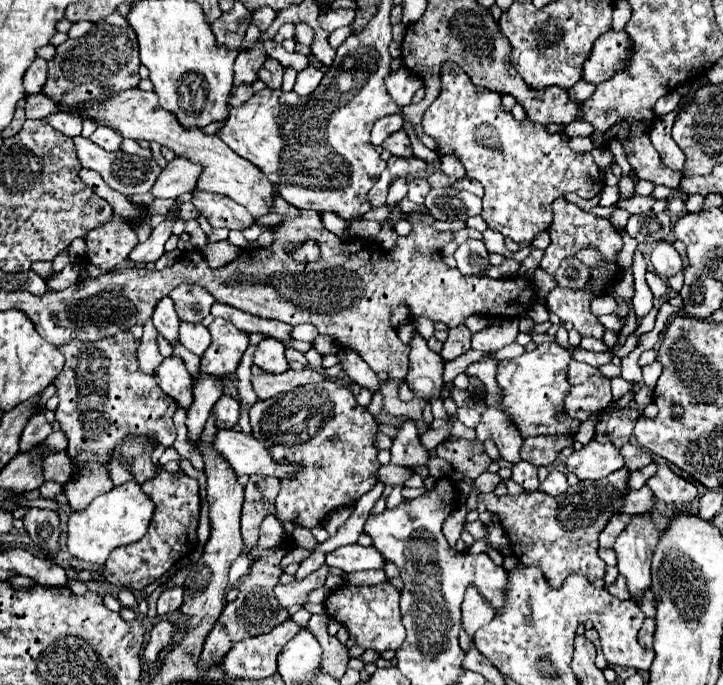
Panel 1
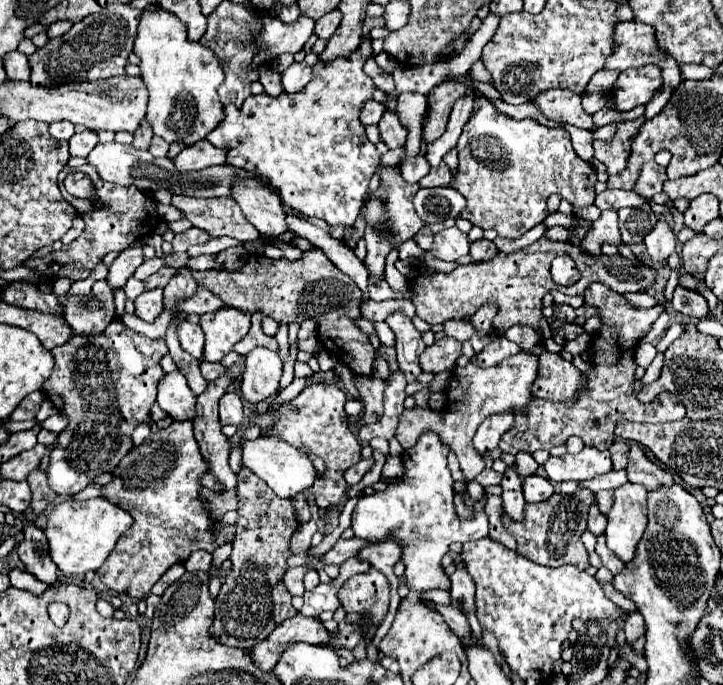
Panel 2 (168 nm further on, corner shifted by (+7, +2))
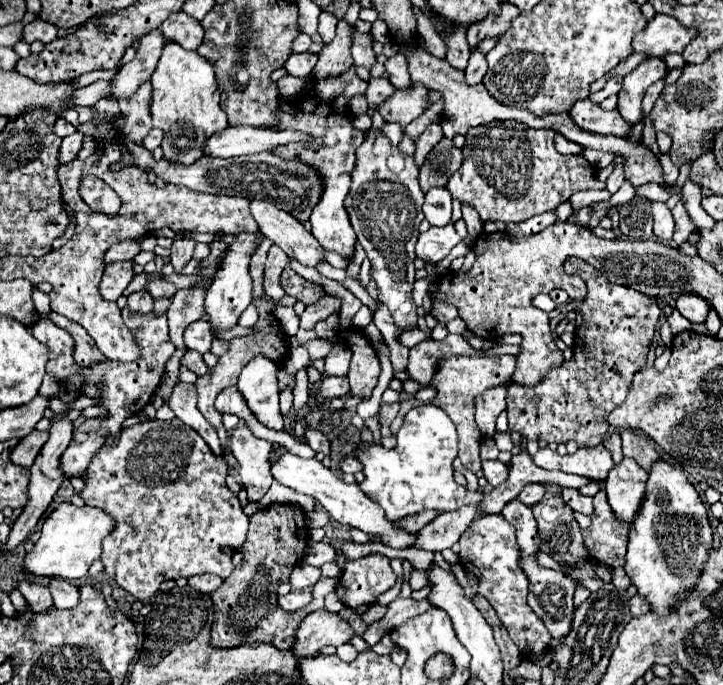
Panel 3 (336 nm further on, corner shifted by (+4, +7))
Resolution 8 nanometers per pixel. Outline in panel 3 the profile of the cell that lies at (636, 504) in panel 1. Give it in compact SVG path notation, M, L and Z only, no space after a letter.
M603 489L593 497L593 513L589 529L583 529L583 543L587 547L589 559L605 563L607 567L625 565L629 523L623 523L611 513Z

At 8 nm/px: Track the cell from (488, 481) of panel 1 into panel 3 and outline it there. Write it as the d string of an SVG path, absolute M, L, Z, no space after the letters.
M483 461L483 475L493 487L501 485L507 479L507 473L509 473L509 469L507 469L505 463L501 463L501 461Z

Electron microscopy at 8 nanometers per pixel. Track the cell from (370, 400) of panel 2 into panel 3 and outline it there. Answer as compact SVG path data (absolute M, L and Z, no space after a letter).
M387 403L381 407L381 425L391 425L399 411L399 403Z

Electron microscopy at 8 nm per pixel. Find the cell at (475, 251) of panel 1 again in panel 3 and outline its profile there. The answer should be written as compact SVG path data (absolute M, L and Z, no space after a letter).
M453 223L445 225L445 227L431 227L429 231L421 233L417 239L417 247L415 253L419 259L423 261L431 261L437 263L441 259L445 259L449 255L449 251L461 241L461 237L457 235Z

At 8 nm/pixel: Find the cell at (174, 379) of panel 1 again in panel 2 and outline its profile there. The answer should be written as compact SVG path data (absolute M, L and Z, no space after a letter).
M180 370L164 374L158 382L158 406L174 420L188 420L196 416L194 404L196 396L188 388L184 374L180 374Z

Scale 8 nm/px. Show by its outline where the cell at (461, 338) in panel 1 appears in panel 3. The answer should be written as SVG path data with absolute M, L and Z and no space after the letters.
M447 335L447 339L443 339L443 341L429 339L429 341L423 341L415 347L411 347L407 373L409 373L411 381L419 383L421 387L427 387L431 377L435 375L437 361L443 357L449 357L449 355L517 355L519 351L519 345L507 344L500 344L488 350L475 350L467 345L467 341L461 335Z

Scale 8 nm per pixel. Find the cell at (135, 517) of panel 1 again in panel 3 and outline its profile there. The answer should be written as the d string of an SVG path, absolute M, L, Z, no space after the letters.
M61 503L41 527L41 539L23 559L23 571L37 577L61 577L61 579L81 579L87 575L91 563L101 557L101 541L111 533L115 521L107 513L95 507L75 507L71 503Z

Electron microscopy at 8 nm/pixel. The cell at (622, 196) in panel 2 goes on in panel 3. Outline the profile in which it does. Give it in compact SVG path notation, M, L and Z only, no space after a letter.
M603 189L603 191L579 191L569 199L569 203L573 207L573 213L577 213L595 201L607 201L609 197L611 197L611 193L607 189Z

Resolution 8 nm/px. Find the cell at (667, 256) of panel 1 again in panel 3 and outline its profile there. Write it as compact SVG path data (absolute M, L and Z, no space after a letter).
M653 203L653 217L655 217L655 225L653 225L653 233L657 239L661 241L671 241L673 237L673 215L669 211L669 207L665 203Z

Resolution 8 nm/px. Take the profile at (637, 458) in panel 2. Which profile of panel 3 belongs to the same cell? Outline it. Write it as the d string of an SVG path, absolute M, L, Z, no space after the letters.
M625 429L621 431L621 441L623 441L623 455L633 457L643 469L651 469L651 465L659 459L659 453L655 451L653 443L647 437L637 435L639 431Z

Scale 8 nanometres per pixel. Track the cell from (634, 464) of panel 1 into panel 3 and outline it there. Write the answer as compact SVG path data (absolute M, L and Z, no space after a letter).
M613 431L611 435L607 435L605 441L603 441L603 445L605 445L605 449L611 453L613 461L615 461L615 463L621 463L623 453L621 453L621 437L619 437L619 433Z

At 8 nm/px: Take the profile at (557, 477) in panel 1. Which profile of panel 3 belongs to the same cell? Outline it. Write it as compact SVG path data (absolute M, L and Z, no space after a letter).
M531 483L519 493L519 501L533 507L535 503L539 503L543 499L543 495L545 495L545 487L539 485L539 483Z

